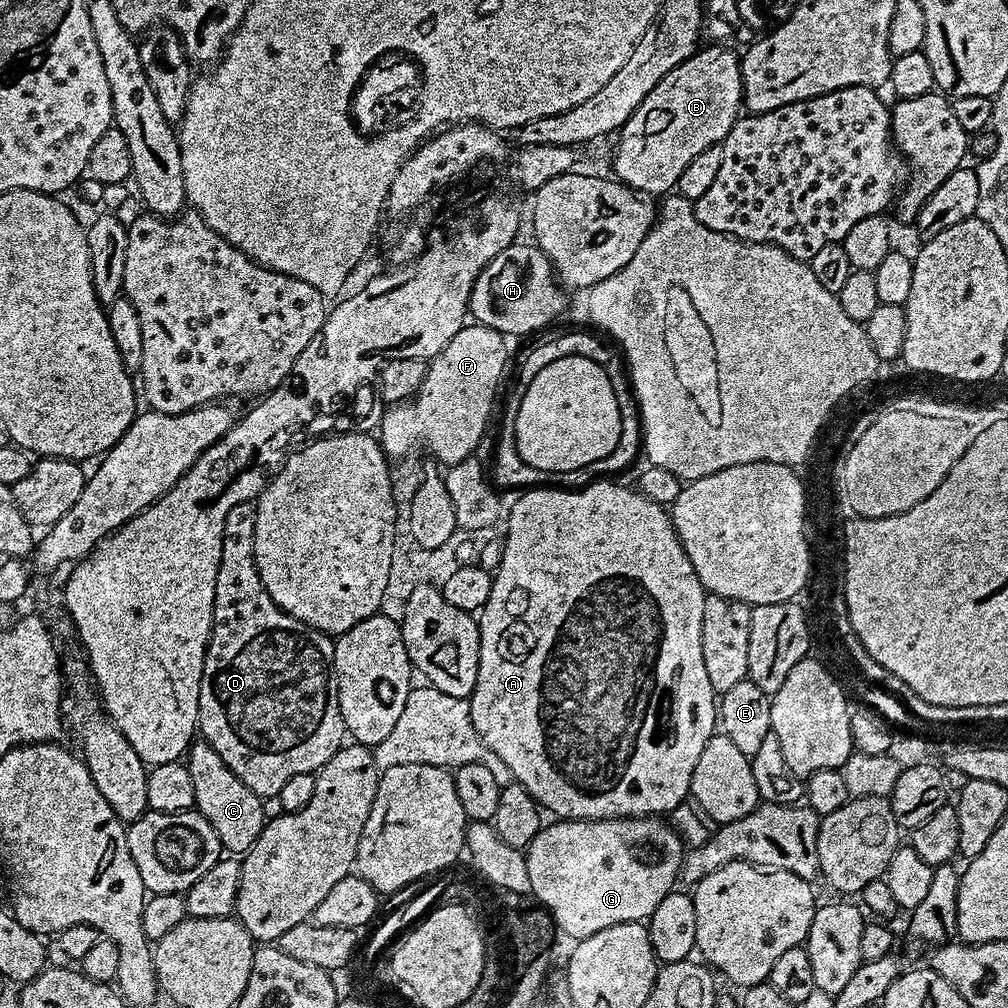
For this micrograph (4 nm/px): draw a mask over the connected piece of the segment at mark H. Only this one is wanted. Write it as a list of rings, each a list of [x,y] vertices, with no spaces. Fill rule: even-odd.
[[[534,242],[512,243],[478,274],[468,310],[475,323],[498,330],[506,338],[528,336],[564,312],[569,293],[558,283],[552,261]]]

